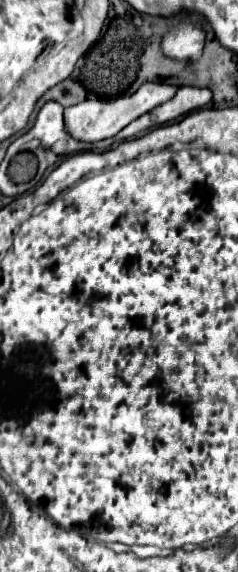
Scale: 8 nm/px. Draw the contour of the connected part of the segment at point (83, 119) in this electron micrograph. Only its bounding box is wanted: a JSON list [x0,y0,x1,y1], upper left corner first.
[64,82,176,142]

